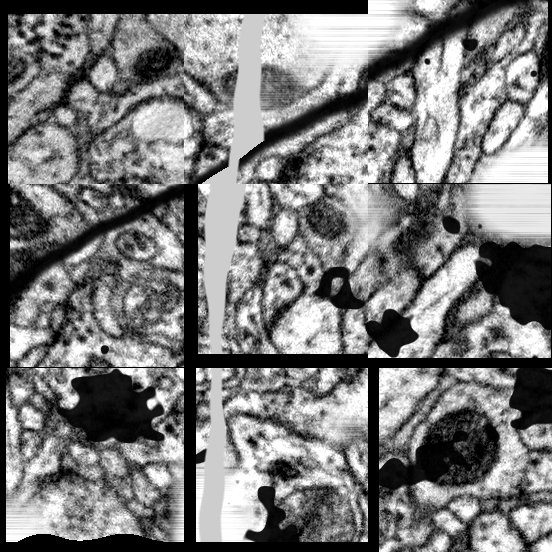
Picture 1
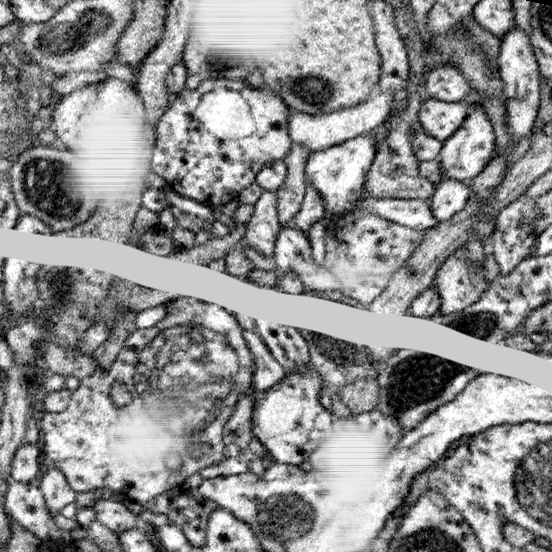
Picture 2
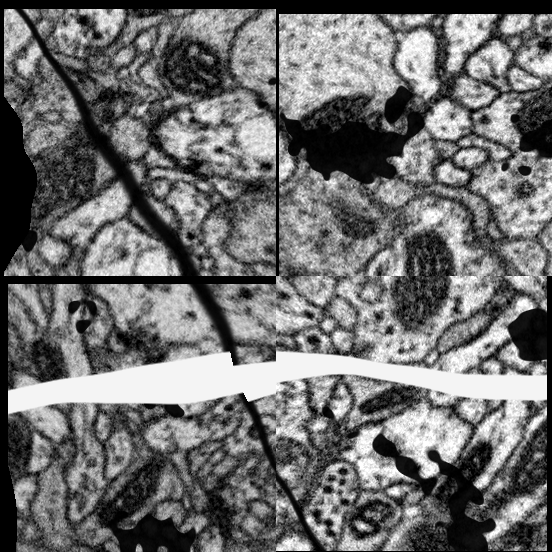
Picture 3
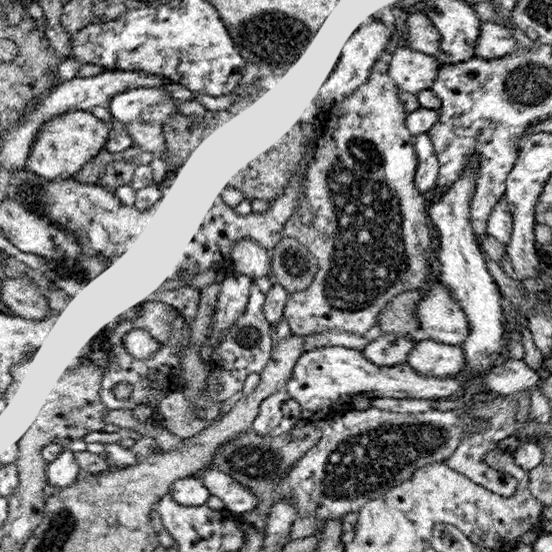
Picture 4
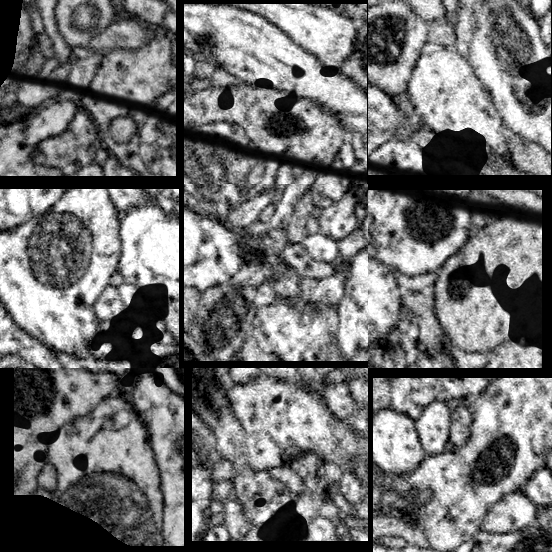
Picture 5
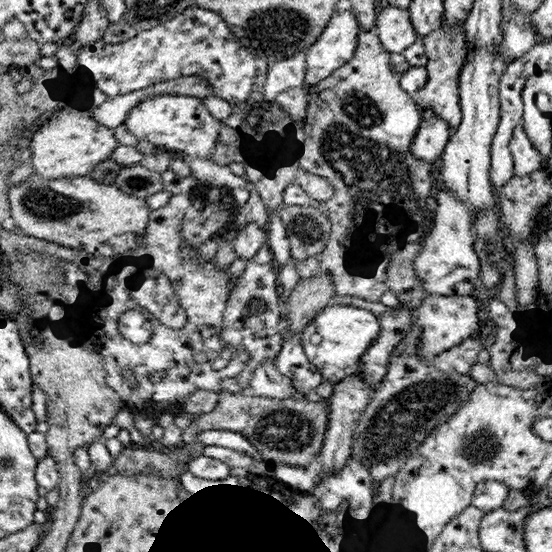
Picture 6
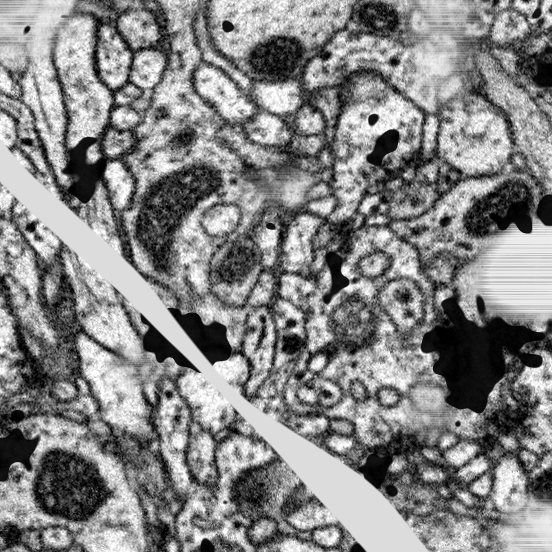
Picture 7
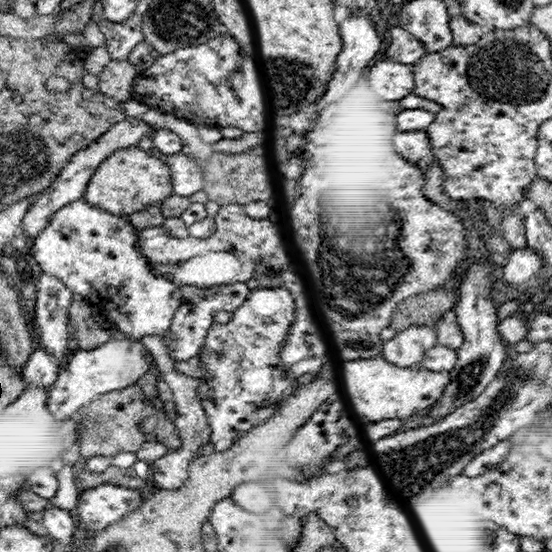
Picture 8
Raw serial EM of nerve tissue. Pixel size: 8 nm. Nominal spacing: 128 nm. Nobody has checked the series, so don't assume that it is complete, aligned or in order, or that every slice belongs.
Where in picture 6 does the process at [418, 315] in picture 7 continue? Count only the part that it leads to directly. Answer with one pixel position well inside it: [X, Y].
[149, 287]

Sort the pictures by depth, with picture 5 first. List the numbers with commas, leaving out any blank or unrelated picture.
5, 2, 1, 7, 6, 4, 8, 3

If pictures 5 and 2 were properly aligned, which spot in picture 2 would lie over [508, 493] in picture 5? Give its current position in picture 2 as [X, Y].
[498, 40]

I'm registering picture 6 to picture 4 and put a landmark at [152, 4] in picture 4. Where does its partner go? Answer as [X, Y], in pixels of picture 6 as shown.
[158, 19]

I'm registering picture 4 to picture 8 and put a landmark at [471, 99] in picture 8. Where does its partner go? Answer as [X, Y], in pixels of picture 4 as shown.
[484, 104]

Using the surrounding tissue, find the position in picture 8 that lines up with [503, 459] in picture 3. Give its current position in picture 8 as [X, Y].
[473, 399]

